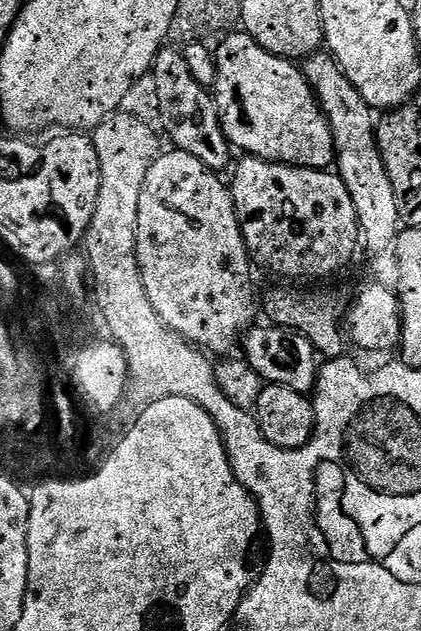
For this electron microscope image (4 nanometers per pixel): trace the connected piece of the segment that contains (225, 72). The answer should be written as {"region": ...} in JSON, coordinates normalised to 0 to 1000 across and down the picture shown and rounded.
{"region":[[[582,51],[542,52],[520,74],[508,74],[511,133],[506,154],[523,200],[539,223],[561,239],[629,257],[667,257],[677,263],[729,263],[739,269],[777,269],[789,261],[793,225],[786,203],[717,109],[698,97],[660,92],[620,76]]]}

